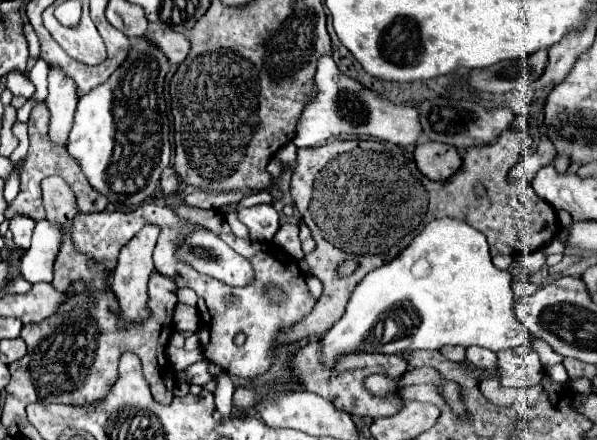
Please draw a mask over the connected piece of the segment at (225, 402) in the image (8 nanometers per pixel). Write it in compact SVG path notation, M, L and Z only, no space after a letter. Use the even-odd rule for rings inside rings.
M219 374L215 378L217 382L217 388L215 388L215 402L217 402L217 410L223 414L223 416L229 416L233 412L233 392L235 392L235 386L231 382L231 378L227 374Z

